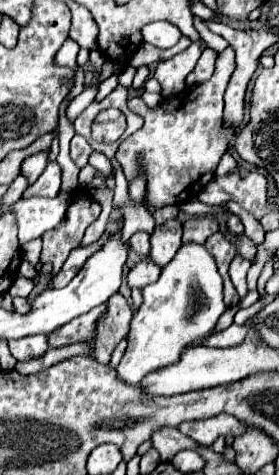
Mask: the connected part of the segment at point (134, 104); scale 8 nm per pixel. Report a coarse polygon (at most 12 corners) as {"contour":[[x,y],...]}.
{"contour":[[226,47],[212,79],[150,109],[120,143],[128,183],[146,177],[150,213],[196,197],[236,133],[222,99]]}

